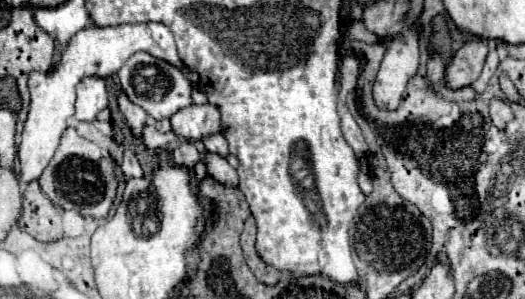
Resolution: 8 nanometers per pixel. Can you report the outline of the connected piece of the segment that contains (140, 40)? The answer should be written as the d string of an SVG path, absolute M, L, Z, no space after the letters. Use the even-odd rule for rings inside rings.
M138 23L138 25L114 25L114 27L96 27L90 25L78 31L62 51L60 63L46 71L32 71L28 75L28 89L30 89L30 109L28 119L24 123L24 131L20 137L20 163L16 165L16 175L20 185L28 185L30 181L38 179L42 171L48 167L56 147L60 145L62 135L68 129L68 121L74 115L74 101L76 101L76 87L84 77L108 77L122 67L122 63L138 53L148 51L156 59L162 59L176 69L182 69L184 63L180 61L174 45L172 31L160 23Z

